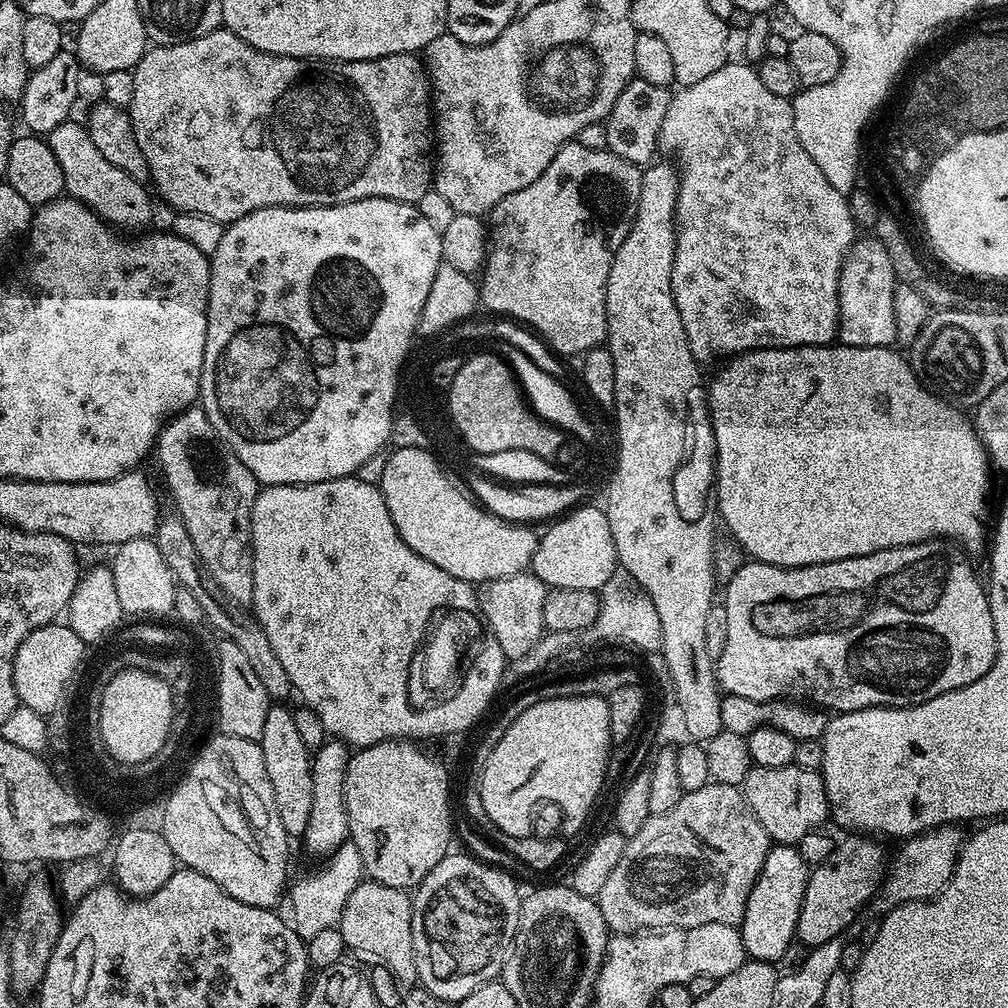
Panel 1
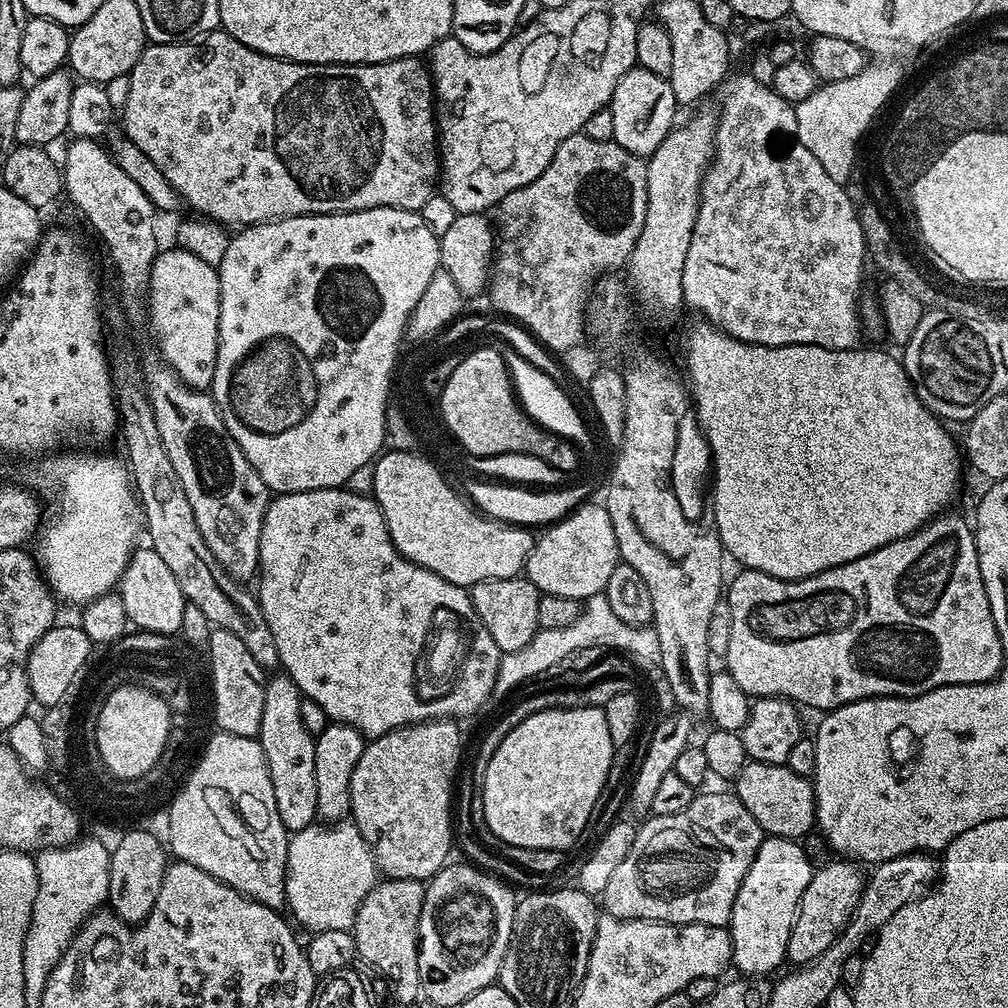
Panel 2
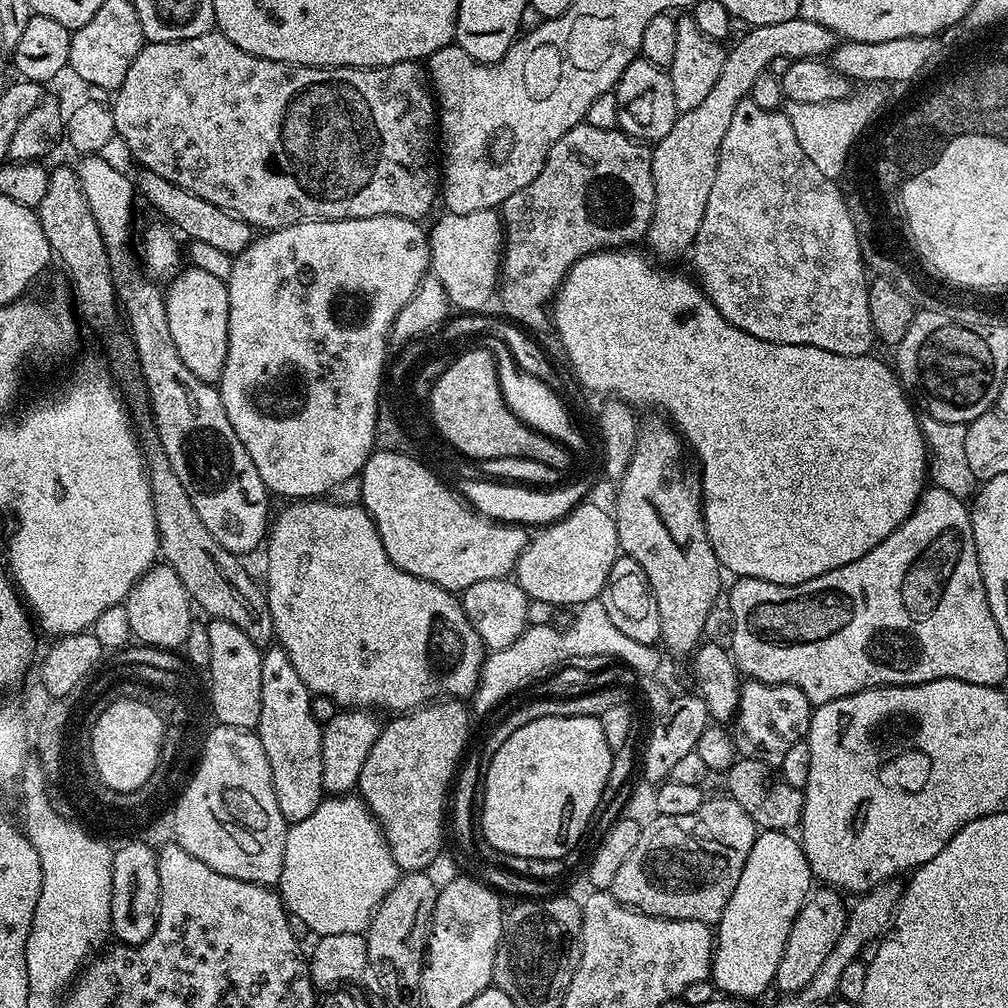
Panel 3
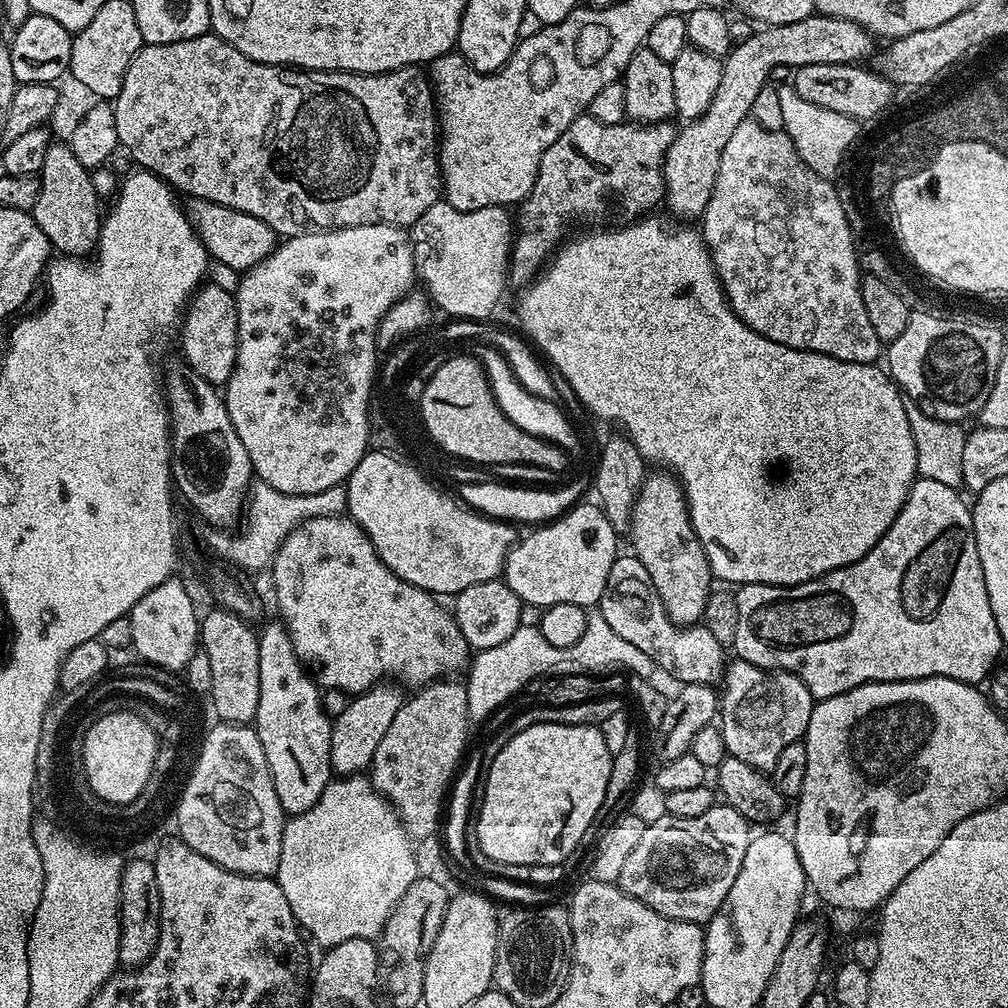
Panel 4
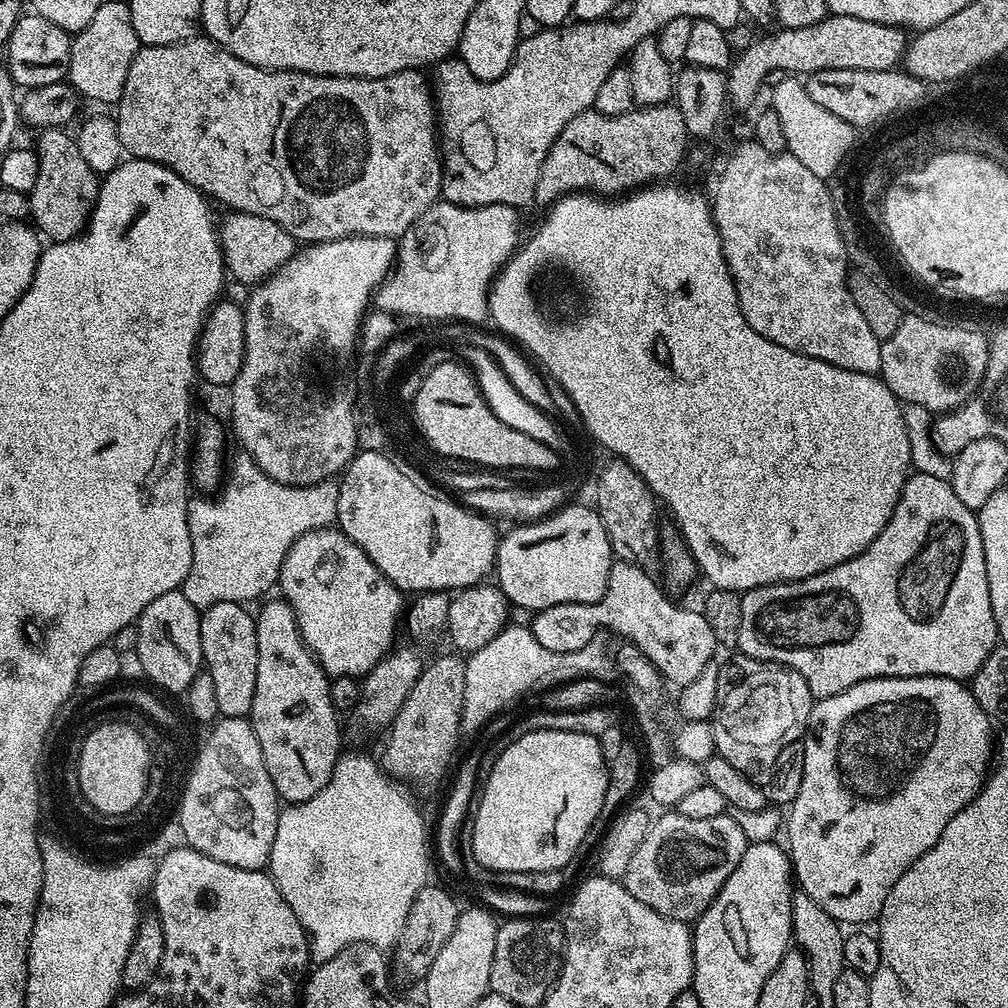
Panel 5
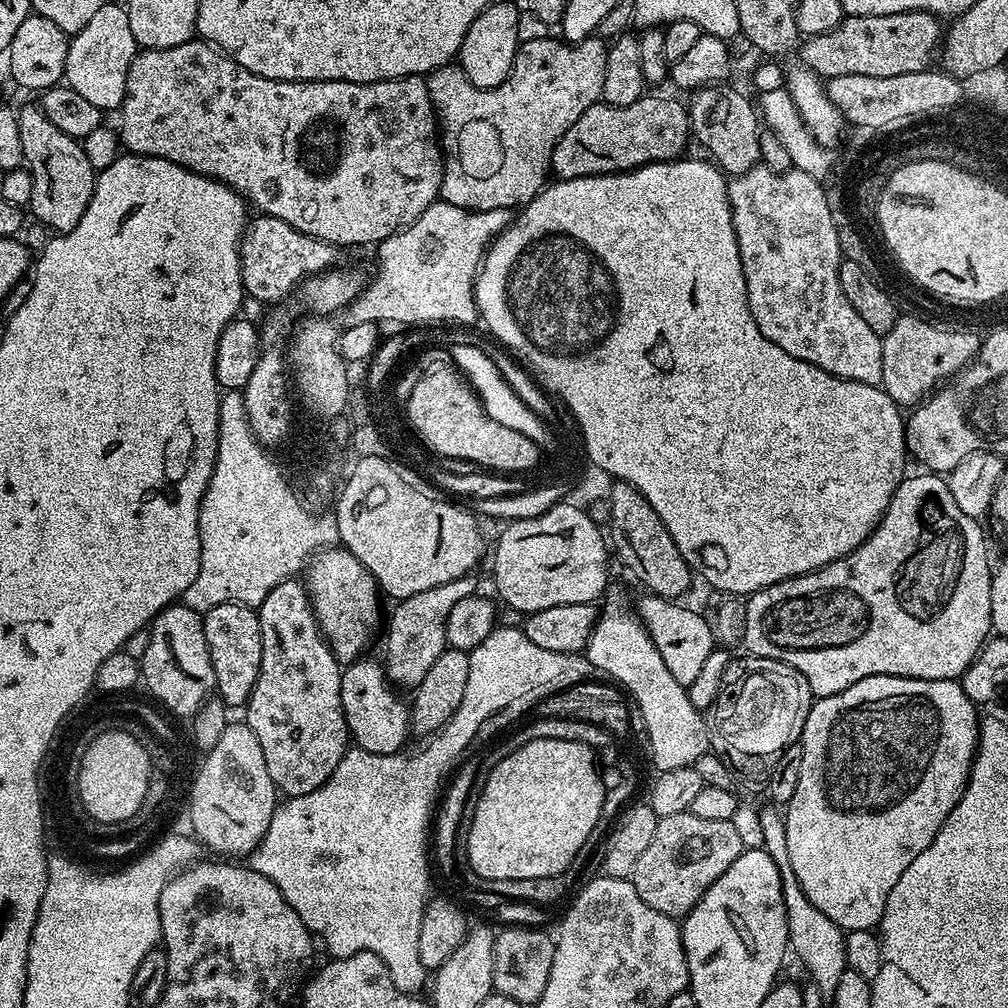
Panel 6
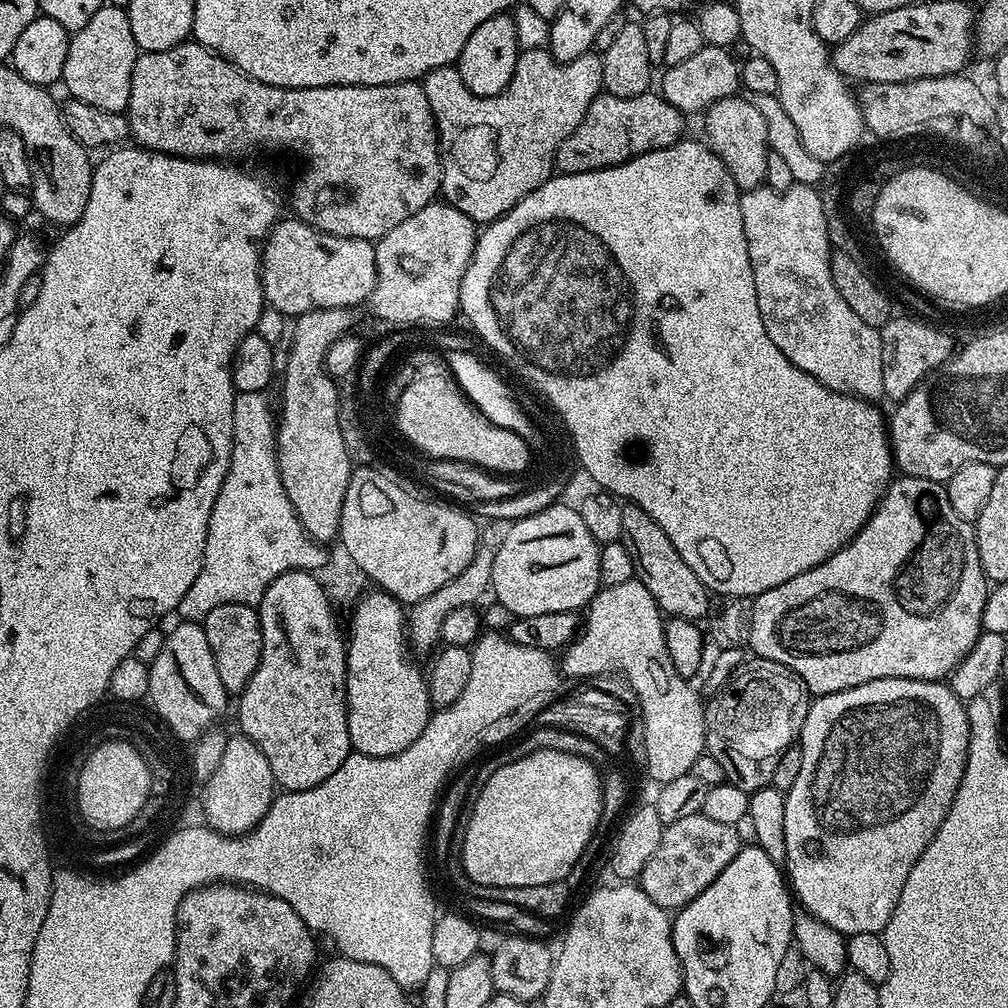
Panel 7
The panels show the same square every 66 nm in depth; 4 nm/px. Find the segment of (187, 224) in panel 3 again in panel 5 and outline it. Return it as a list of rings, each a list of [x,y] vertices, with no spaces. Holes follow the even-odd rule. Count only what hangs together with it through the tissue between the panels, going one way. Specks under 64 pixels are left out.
[[[229,211],[225,220],[218,224],[220,249],[224,251],[224,266],[229,277],[232,276],[240,284],[255,286],[263,284],[273,276],[291,256],[298,251],[298,242],[278,222],[270,218],[262,218],[258,214]]]

